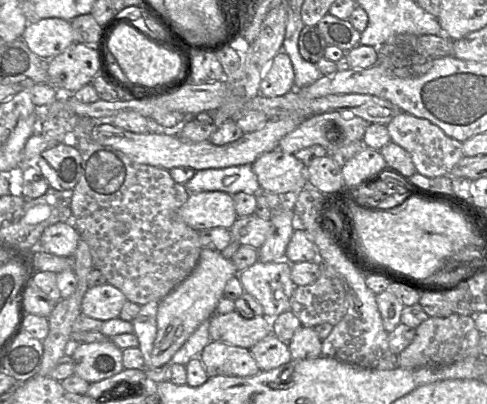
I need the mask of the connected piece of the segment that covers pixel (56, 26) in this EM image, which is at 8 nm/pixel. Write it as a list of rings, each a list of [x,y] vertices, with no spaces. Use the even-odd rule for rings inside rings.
[[[60,18],[29,21],[21,39],[43,60],[50,60],[75,43],[70,22]]]

